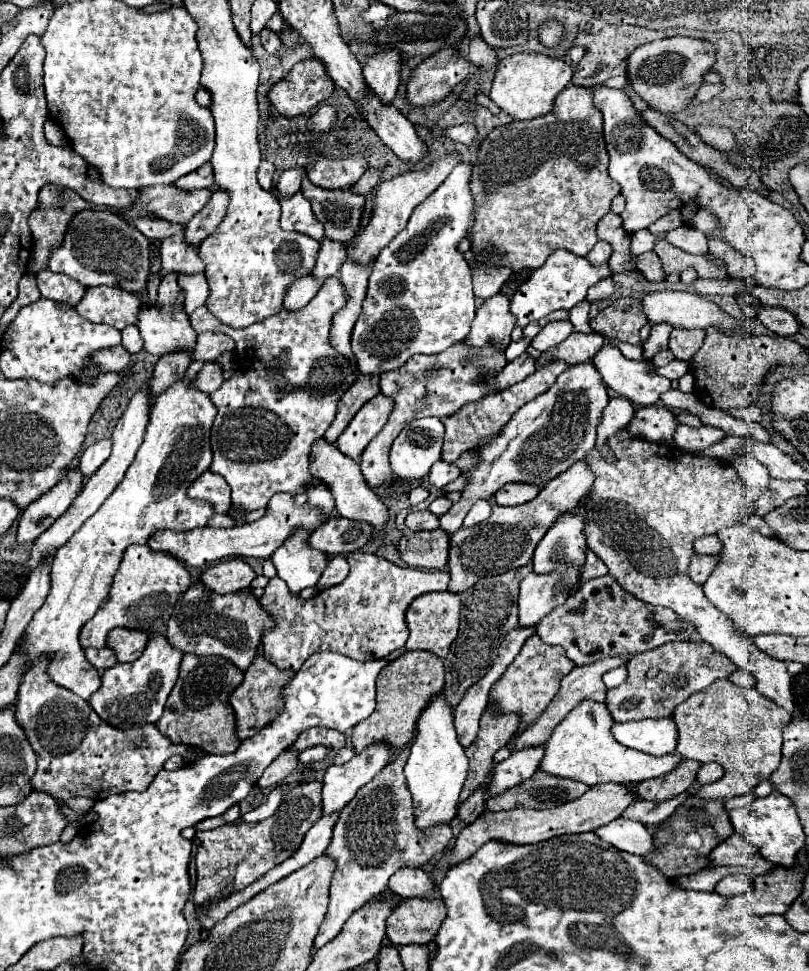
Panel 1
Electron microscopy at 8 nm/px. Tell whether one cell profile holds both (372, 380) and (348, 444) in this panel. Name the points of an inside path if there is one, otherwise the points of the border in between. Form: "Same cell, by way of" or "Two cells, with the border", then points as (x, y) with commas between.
Two cells, with the border (335, 444), (342, 431), (347, 427), (347, 424), (353, 419), (353, 416), (370, 399), (373, 399), (381, 392)

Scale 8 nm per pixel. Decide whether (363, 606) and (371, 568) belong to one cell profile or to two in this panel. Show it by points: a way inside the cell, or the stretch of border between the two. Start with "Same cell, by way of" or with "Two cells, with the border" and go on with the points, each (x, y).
Same cell, by way of (351, 606)

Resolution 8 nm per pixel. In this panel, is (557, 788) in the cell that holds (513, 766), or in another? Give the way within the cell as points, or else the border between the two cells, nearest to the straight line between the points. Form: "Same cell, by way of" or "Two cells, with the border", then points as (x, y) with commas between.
Two cells, with the border (488, 797), (510, 790), (512, 787), (526, 781), (526, 779), (530, 779), (539, 770)

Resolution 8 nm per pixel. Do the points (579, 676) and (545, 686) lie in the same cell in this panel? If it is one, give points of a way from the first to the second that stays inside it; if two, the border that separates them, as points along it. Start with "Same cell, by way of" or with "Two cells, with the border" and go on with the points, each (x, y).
Two cells, with the border (541, 714), (551, 703), (551, 700), (554, 699), (556, 693), (558, 693), (559, 684), (562, 682), (563, 676), (568, 675), (575, 666)

